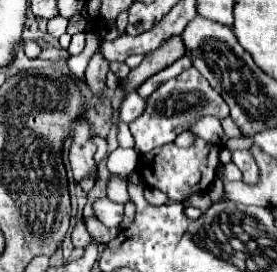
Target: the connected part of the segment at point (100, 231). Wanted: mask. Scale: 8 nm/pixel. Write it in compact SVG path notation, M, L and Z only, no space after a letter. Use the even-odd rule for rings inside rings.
M88 217L86 219L86 227L88 227L88 231L90 231L90 235L98 241L98 243L108 243L116 233L118 233L118 229L106 229L98 219L94 219L94 217Z

